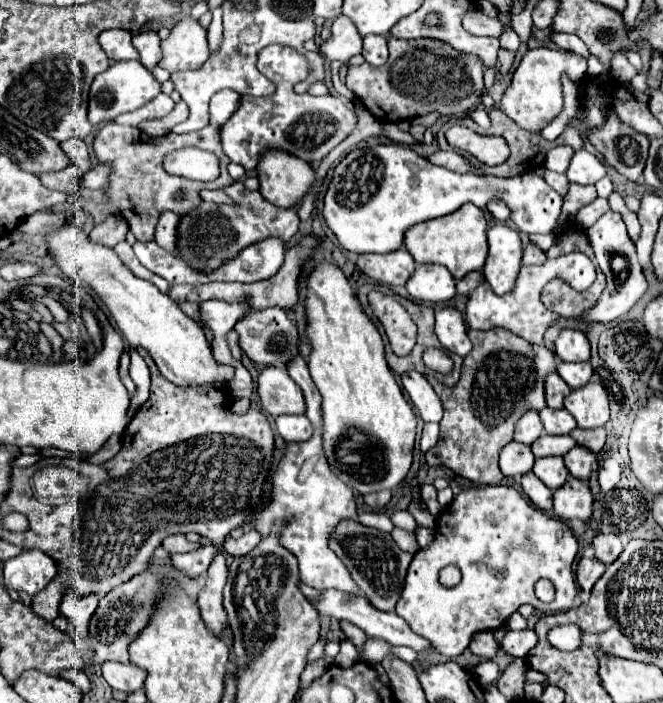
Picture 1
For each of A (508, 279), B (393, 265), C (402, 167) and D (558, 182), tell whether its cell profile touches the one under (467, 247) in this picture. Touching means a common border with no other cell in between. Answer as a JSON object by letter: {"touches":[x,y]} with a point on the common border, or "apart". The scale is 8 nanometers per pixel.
{"A":{"touches":[487,247]},"B":{"touches":[410,255]},"C":{"touches":[440,215]},"D":"apart"}

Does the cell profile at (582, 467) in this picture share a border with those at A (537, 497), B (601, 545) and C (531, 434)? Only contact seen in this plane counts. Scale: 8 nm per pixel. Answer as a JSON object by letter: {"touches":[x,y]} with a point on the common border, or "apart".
{"A":"apart","B":"apart","C":"apart"}

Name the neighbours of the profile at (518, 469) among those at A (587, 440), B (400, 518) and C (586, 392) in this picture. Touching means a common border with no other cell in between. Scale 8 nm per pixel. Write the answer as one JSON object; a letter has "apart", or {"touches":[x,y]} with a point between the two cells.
{"A":"apart","B":"apart","C":"apart"}

